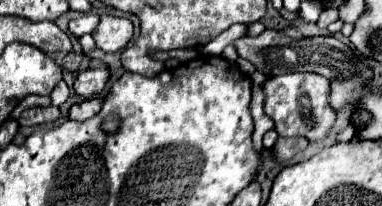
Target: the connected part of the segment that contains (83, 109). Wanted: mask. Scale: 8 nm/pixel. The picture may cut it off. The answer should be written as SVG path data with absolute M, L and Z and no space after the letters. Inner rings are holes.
M97 97L93 98L93 100L85 100L85 102L79 102L79 104L73 104L71 110L69 110L69 118L71 120L83 120L87 116L95 116L99 112L103 101L103 97Z

